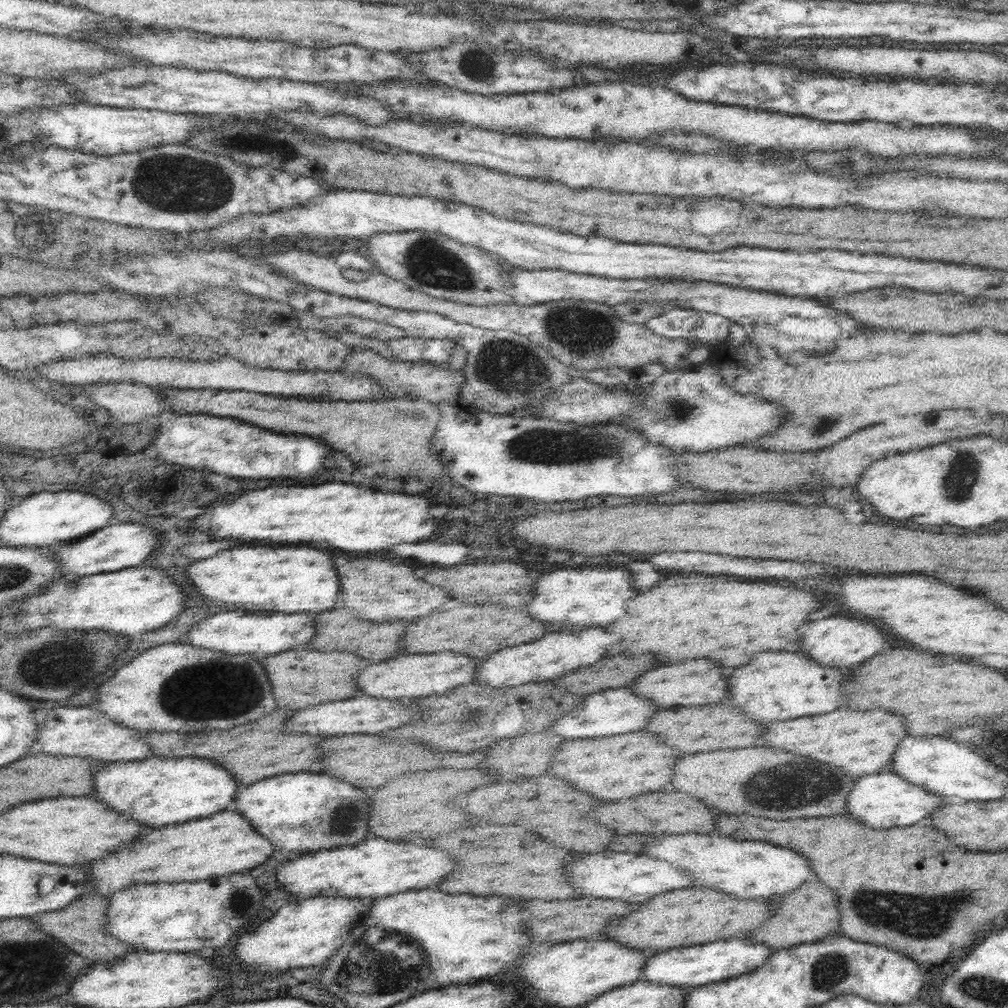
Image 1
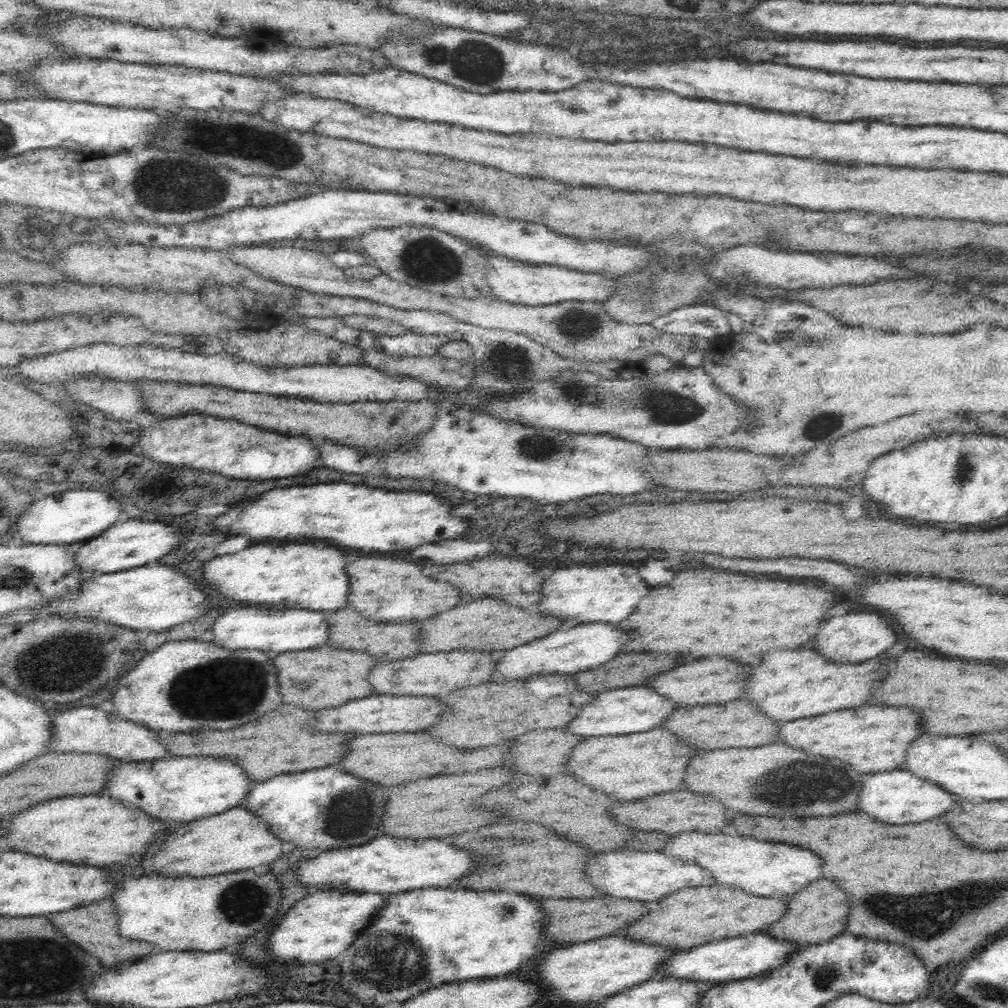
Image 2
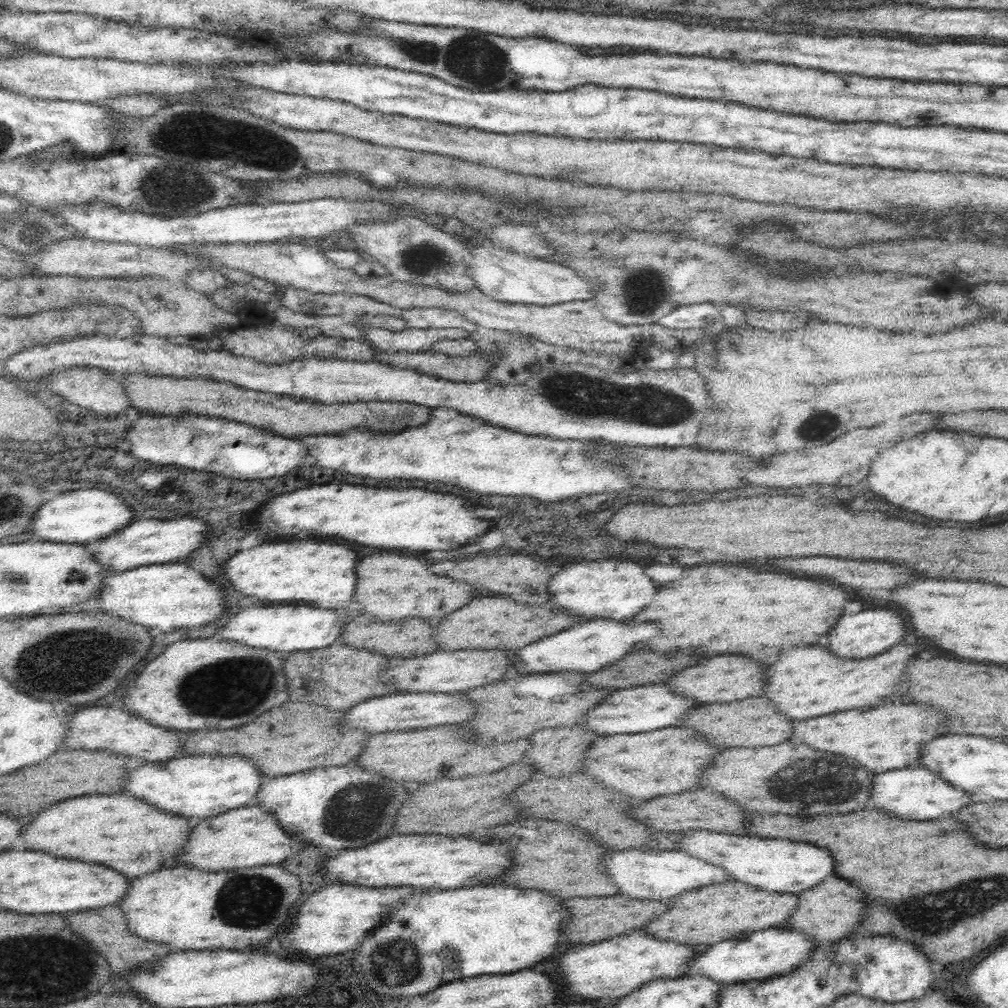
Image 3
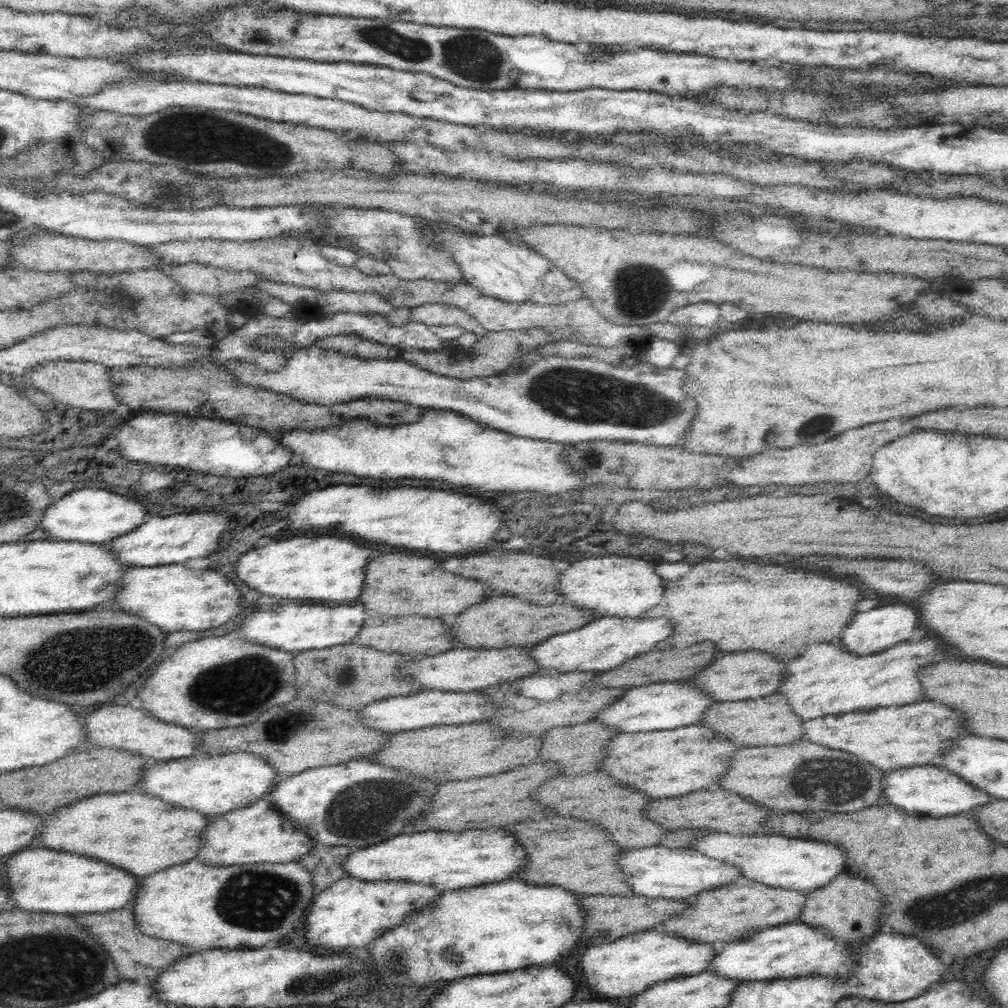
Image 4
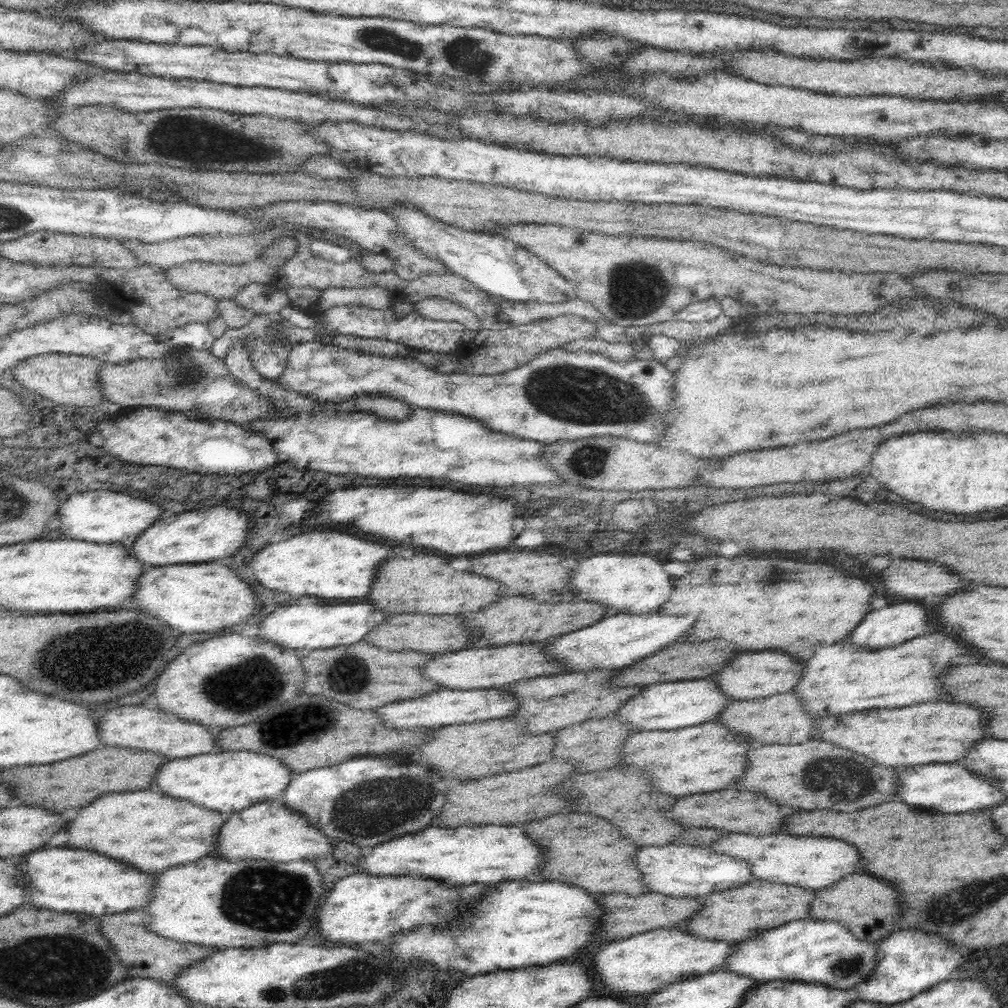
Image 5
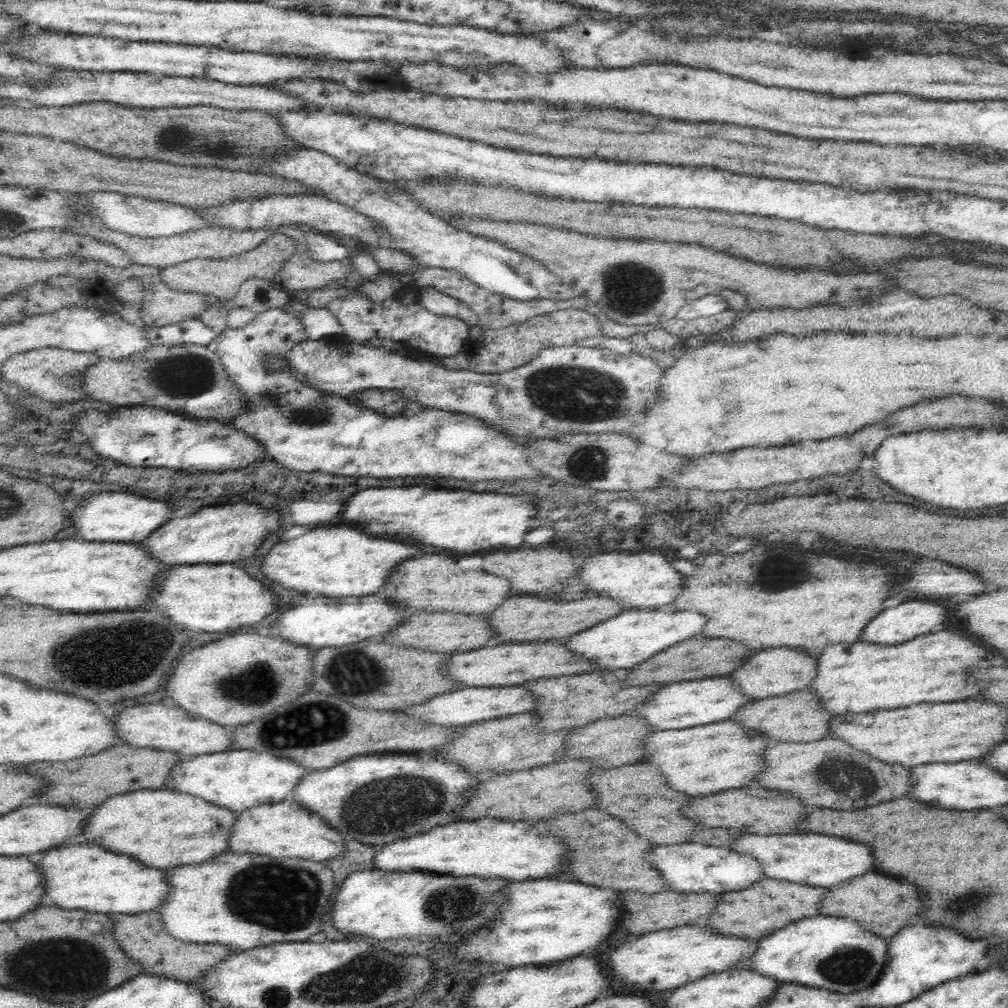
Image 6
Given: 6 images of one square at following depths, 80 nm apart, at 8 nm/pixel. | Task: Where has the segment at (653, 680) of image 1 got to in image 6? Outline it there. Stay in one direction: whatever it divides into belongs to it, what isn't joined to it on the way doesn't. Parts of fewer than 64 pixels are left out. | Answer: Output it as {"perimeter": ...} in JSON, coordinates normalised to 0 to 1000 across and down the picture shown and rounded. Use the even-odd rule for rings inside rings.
{"perimeter":[[[766,643],[752,647],[738,655],[726,669],[726,677],[736,685],[736,688],[742,690],[742,694],[754,694],[756,692],[780,689],[780,687],[794,685],[802,681],[810,671],[810,655],[800,651],[798,647],[790,647],[784,643]]]}

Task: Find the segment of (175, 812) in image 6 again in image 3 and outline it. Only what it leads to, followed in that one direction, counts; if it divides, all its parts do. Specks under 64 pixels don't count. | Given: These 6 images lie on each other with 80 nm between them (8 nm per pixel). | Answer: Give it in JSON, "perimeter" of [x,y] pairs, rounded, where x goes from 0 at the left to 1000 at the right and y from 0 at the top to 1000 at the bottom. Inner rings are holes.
{"perimeter":[[[113,786],[111,789],[86,788],[54,796],[40,806],[32,815],[22,819],[22,827],[18,827],[14,840],[23,843],[49,847],[55,852],[77,853],[103,857],[107,861],[125,867],[127,871],[137,871],[155,865],[157,862],[170,861],[173,849],[181,843],[185,835],[185,827],[192,818],[192,814],[185,811],[167,810],[159,804],[151,802],[145,795]]]}

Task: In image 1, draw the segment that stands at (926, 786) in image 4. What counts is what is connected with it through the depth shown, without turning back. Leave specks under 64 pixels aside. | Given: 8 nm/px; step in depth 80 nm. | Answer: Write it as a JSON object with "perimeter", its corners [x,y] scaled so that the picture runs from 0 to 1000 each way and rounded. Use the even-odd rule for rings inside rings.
{"perimeter":[[[880,765],[879,768],[860,768],[851,772],[843,783],[843,790],[839,790],[840,808],[845,808],[849,814],[861,819],[863,822],[873,823],[877,821],[897,821],[905,819],[909,815],[915,815],[917,810],[921,810],[929,800],[935,798],[935,792],[927,788],[919,788],[917,783],[900,777],[899,774]]]}

